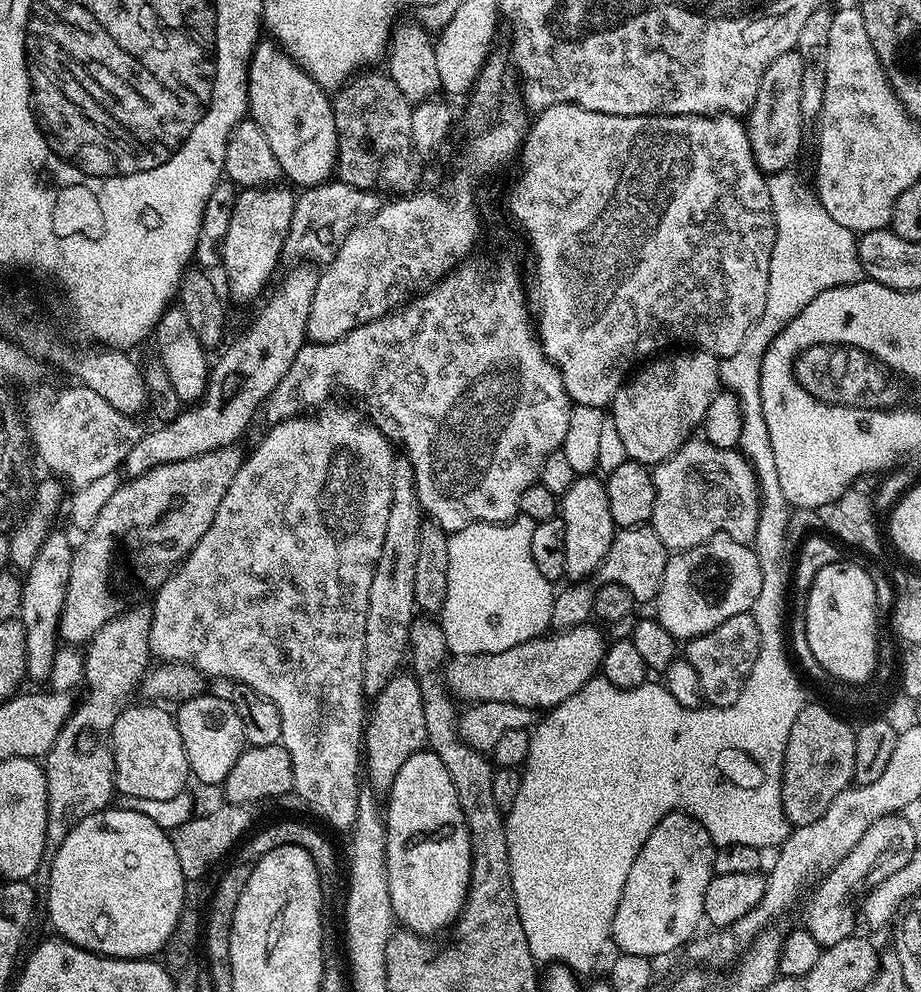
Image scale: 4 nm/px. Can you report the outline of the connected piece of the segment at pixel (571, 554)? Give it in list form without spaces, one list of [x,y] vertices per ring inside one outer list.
[[[596,474],[577,475],[570,490],[566,490],[559,501],[558,512],[566,526],[564,575],[572,582],[583,581],[588,576],[591,577],[604,561],[610,550],[610,542],[618,531],[615,522],[610,518],[610,498],[606,494],[605,481]]]

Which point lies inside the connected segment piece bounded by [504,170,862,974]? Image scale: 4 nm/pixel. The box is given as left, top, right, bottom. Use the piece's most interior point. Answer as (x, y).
(587, 801)

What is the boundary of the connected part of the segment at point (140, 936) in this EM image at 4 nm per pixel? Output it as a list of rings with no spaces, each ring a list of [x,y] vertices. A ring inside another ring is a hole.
[[[115,806],[103,808],[98,814],[90,814],[66,834],[62,846],[55,849],[52,860],[52,869],[48,872],[48,916],[52,919],[52,924],[56,927],[57,937],[69,940],[71,944],[77,944],[79,948],[85,948],[88,952],[96,952],[100,956],[112,956],[116,960],[143,960],[155,957],[163,953],[164,945],[174,934],[175,927],[178,926],[181,913],[186,908],[184,903],[184,887],[186,881],[182,874],[182,866],[178,866],[178,854],[174,854],[172,837],[158,822],[146,818],[146,814],[138,814],[134,810],[122,810]]]

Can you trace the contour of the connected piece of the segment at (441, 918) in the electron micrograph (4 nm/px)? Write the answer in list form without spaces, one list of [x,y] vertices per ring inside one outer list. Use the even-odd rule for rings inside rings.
[[[430,750],[415,752],[406,758],[394,786],[387,793],[388,816],[386,812],[386,839],[384,842],[384,863],[388,869],[388,893],[392,903],[392,914],[400,920],[405,929],[425,938],[431,932],[440,932],[444,927],[455,925],[464,902],[468,898],[468,884],[472,881],[472,836],[454,790],[450,773],[442,766],[442,758]]]

